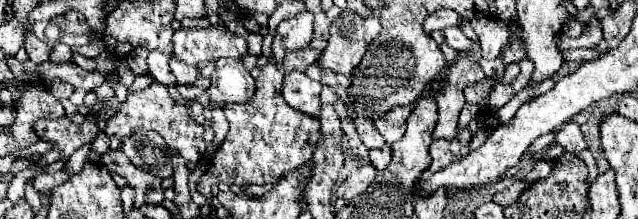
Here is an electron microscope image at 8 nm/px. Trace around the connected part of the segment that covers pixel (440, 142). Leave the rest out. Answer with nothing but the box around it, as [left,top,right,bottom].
[425,139,453,175]

